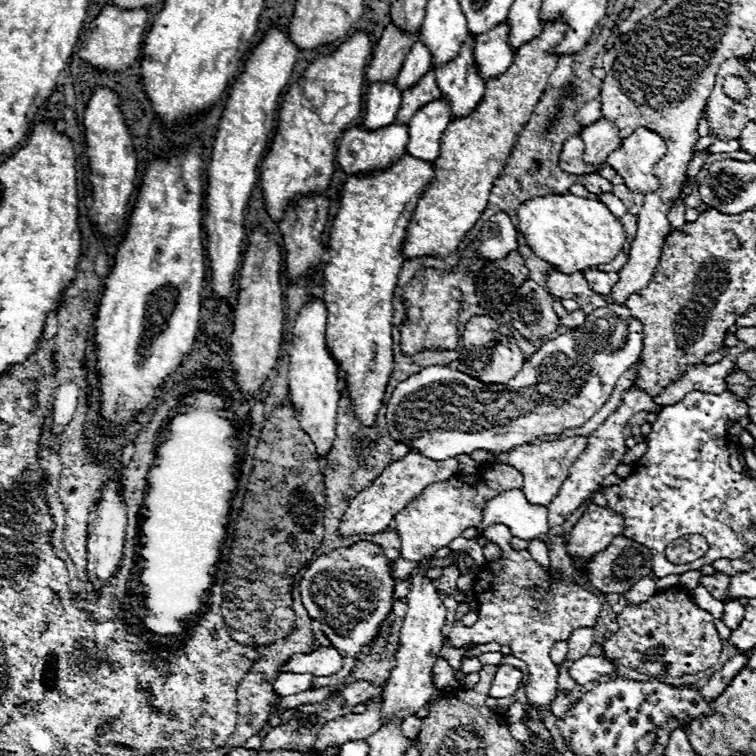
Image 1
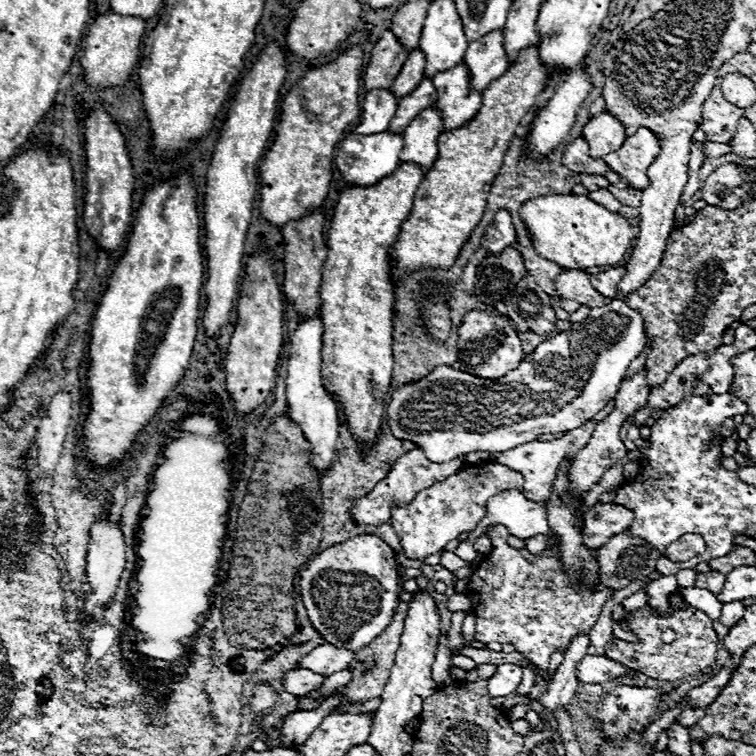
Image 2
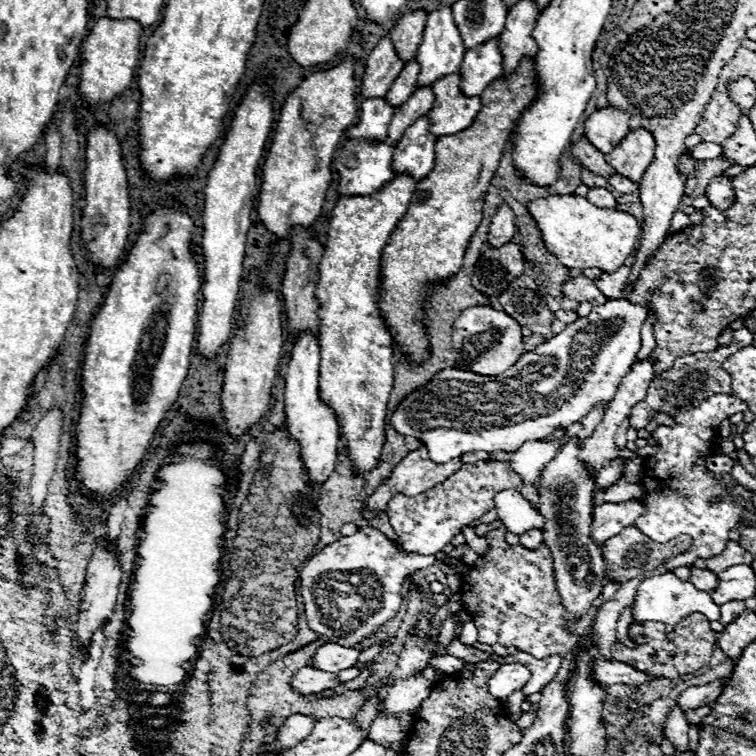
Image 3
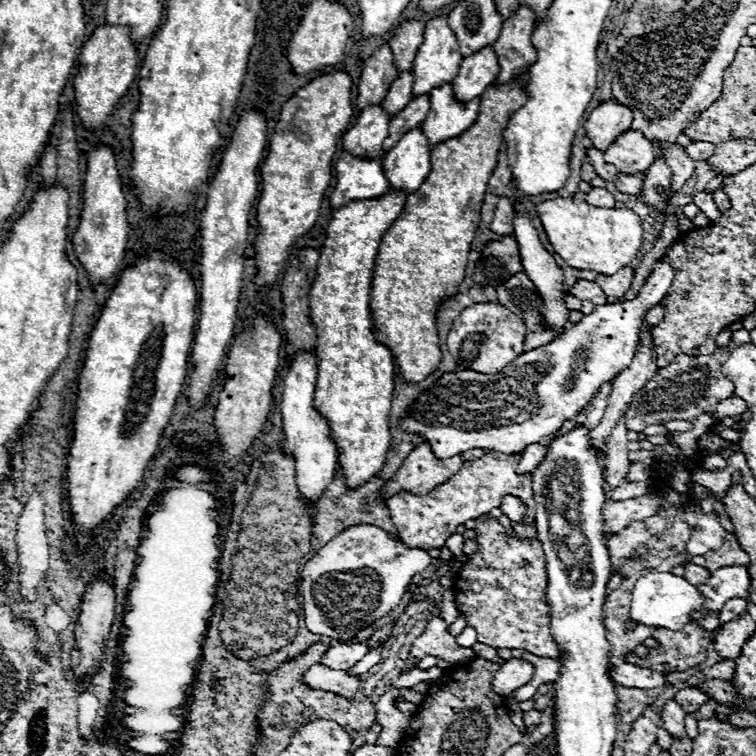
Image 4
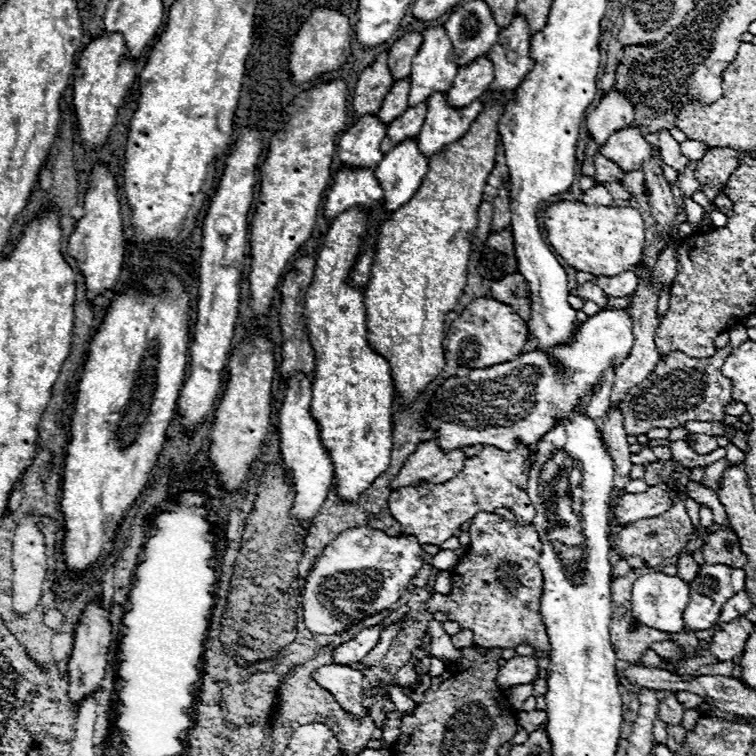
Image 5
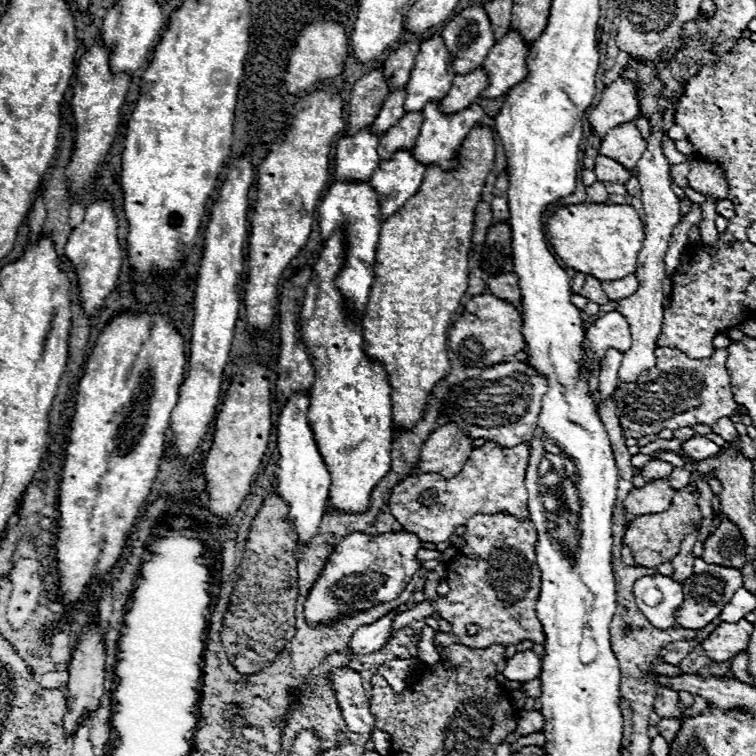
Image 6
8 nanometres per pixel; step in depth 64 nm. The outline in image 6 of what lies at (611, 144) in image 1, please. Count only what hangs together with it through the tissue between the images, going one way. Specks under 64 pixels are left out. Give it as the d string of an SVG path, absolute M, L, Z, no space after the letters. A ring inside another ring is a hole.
M618 76L610 86L604 88L598 106L590 114L590 124L598 132L600 138L620 124L632 122L634 116L640 112L638 104L638 88L632 80Z

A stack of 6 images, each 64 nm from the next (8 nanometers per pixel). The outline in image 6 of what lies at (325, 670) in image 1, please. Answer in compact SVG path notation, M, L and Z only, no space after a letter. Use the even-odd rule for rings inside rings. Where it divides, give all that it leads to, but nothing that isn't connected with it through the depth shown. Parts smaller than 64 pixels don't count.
M394 608L390 614L382 616L380 620L360 626L350 642L352 654L368 654L368 652L374 652L374 650L386 646L392 638L392 626L394 626L394 620L398 614L400 614L400 610Z

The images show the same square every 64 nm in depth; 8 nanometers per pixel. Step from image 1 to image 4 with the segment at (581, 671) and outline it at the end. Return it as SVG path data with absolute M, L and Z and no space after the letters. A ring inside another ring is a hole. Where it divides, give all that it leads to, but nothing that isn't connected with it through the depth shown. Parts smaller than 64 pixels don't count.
M620 664L620 666L612 666L610 668L610 676L616 684L622 684L622 686L628 686L628 688L660 688L660 686L666 686L668 680L666 680L666 674L662 672L652 672L650 668L636 668L634 664Z

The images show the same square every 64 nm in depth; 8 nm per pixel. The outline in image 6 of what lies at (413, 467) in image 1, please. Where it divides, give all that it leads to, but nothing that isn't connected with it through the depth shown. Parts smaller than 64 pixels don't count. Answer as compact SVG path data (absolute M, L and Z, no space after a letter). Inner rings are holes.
M454 424L440 426L422 446L418 472L442 472L444 476L458 474L474 448L472 444L474 440L462 434Z

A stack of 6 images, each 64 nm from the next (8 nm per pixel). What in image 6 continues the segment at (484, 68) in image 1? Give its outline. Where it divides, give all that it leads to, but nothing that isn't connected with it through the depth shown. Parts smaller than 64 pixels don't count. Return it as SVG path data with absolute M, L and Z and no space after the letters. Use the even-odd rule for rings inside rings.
M478 68L476 72L470 72L466 76L456 76L448 96L444 96L444 100L440 102L440 110L444 114L466 110L474 102L474 98L478 98L478 94L486 88L486 84L488 82L484 68Z

